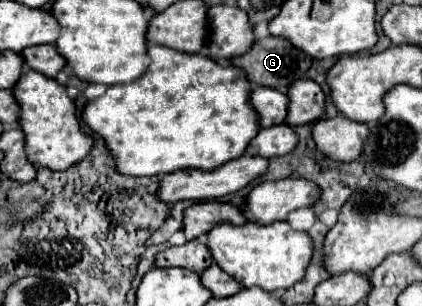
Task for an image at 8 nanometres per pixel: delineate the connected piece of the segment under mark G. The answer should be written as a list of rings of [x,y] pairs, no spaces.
[[[268,36],[268,38],[262,38],[262,40],[256,40],[252,50],[242,54],[242,56],[236,56],[232,60],[232,64],[236,64],[238,68],[242,68],[246,74],[248,74],[248,80],[256,86],[270,86],[270,88],[276,88],[280,92],[288,92],[290,84],[298,78],[306,78],[306,72],[310,70],[314,58],[298,48],[294,48],[290,44],[290,40],[286,38],[278,38],[278,36]]]

